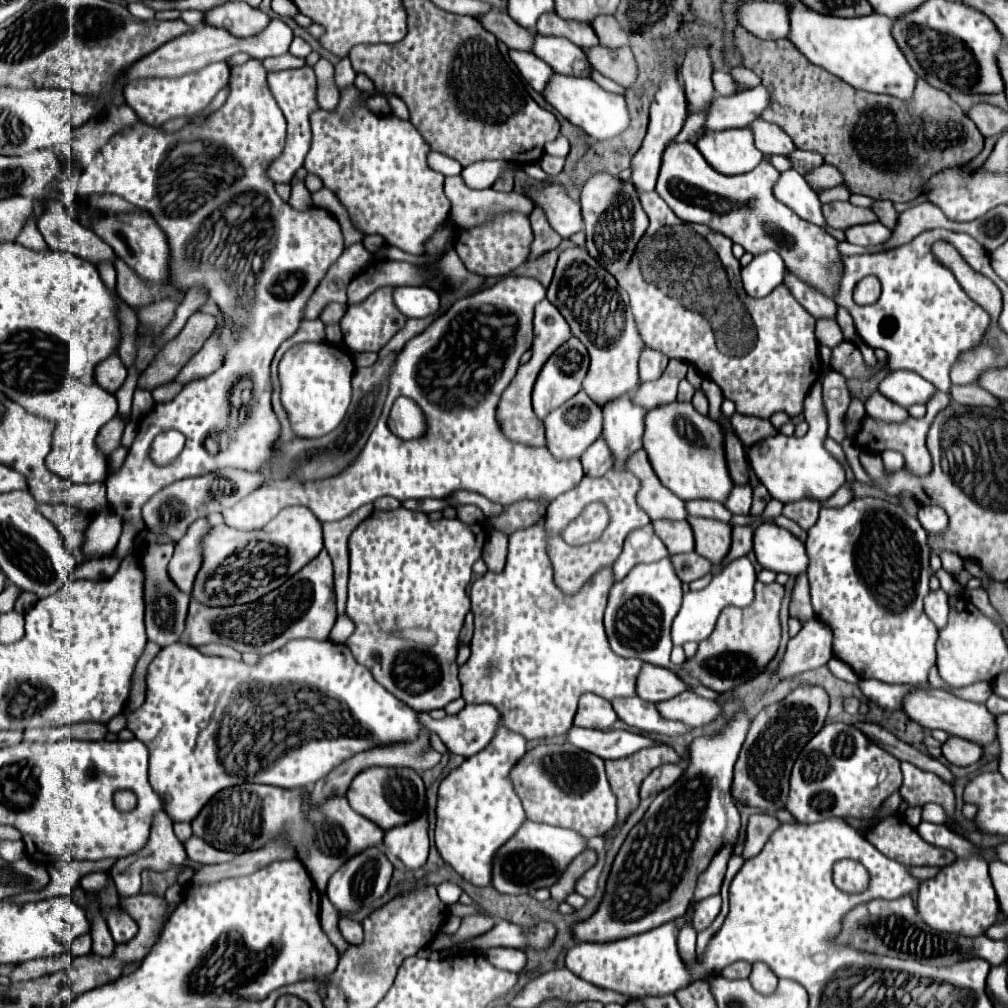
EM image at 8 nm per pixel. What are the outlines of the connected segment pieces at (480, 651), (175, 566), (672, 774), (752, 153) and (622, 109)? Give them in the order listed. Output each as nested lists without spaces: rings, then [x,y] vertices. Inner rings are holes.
[[[543,520],[527,530],[509,536],[509,554],[503,574],[487,572],[471,586],[471,610],[475,614],[475,634],[471,640],[471,656],[459,668],[463,698],[467,704],[493,704],[501,714],[505,728],[533,738],[563,736],[573,726],[577,702],[581,694],[593,692],[605,700],[637,696],[637,674],[643,662],[637,658],[617,656],[607,642],[603,628],[603,612],[609,588],[613,586],[611,568],[599,570],[591,584],[587,582],[575,596],[565,596],[553,582],[553,568],[545,552]]]
[[[201,518],[189,526],[185,536],[175,546],[175,554],[169,562],[169,576],[185,594],[191,594],[193,590],[197,570],[203,562],[201,542],[209,534],[209,530],[213,530],[213,524],[207,518]]]
[[[661,764],[657,768],[651,770],[651,774],[643,780],[641,784],[641,798],[645,800],[651,794],[657,794],[661,790],[665,790],[667,786],[671,786],[683,772],[683,764]]]
[[[749,128],[707,132],[695,142],[695,146],[717,172],[729,176],[753,170],[763,158]]]
[[[555,74],[543,96],[559,114],[563,114],[573,126],[587,132],[593,140],[611,140],[629,128],[629,108],[625,98],[605,92],[591,78],[571,78]]]

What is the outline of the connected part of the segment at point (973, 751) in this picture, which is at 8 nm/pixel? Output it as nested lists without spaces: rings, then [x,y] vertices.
[[[949,736],[949,740],[943,744],[943,756],[955,766],[971,766],[981,760],[983,748],[969,740]]]

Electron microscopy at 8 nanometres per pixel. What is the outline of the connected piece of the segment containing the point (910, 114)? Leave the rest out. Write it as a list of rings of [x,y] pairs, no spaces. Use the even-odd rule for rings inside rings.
[[[743,26],[735,28],[735,44],[743,54],[743,64],[761,76],[763,86],[773,94],[773,104],[761,114],[763,120],[777,124],[783,132],[791,136],[797,148],[813,150],[823,156],[825,162],[833,162],[845,174],[845,186],[853,194],[863,194],[875,200],[891,202],[913,202],[923,194],[927,182],[947,170],[971,162],[981,150],[985,138],[969,116],[949,98],[947,92],[929,86],[929,82],[917,82],[911,102],[901,102],[893,96],[861,92],[841,78],[829,74],[825,68],[809,64],[809,60],[785,40],[761,40]]]

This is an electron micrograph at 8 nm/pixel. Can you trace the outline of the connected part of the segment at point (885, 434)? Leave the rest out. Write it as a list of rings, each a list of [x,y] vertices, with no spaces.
[[[937,392],[929,402],[927,402],[927,414],[923,418],[907,418],[905,422],[901,424],[893,424],[893,422],[877,422],[877,420],[871,420],[869,416],[863,418],[863,424],[861,424],[861,432],[855,436],[855,444],[865,450],[865,452],[883,452],[887,448],[891,450],[897,450],[905,456],[905,468],[913,474],[929,474],[931,470],[931,456],[927,452],[927,446],[925,446],[925,438],[927,438],[927,432],[929,432],[929,426],[933,424],[933,418],[939,414],[939,410],[943,410],[945,406],[949,406],[949,394],[945,392]]]

